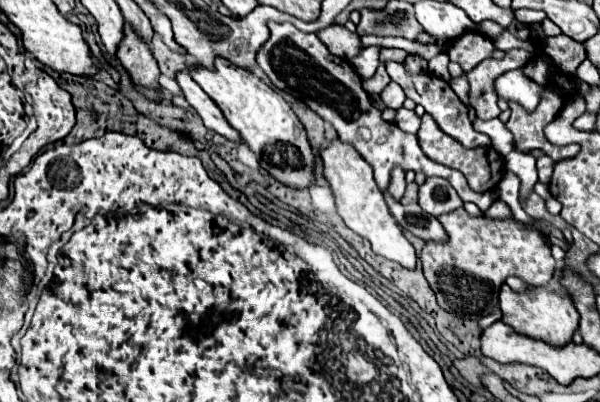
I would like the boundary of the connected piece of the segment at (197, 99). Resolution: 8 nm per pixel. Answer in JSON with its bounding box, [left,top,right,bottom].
[176,70,242,142]

